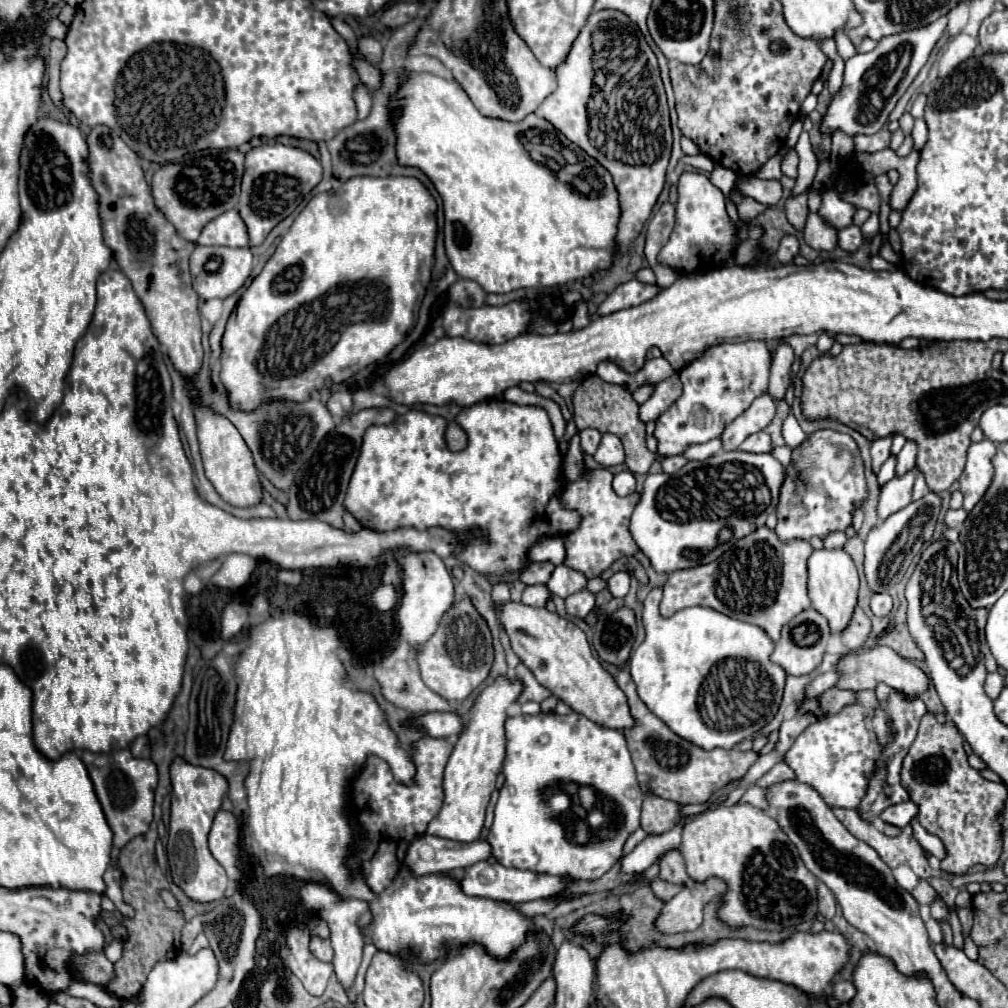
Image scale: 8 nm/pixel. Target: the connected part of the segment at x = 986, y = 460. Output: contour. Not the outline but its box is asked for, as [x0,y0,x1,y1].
[960,440,998,512]

